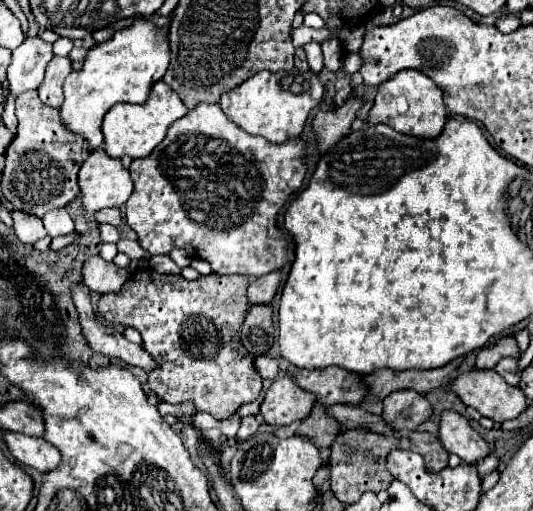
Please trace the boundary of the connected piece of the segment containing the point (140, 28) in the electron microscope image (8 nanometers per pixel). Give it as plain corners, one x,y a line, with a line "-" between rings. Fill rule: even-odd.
137,17
133,25
117,31
113,39
89,49
83,71
65,79
65,102
59,108
67,127
85,137
91,149
101,147
101,123
115,103
145,103
151,87
163,79
169,67
169,37
153,21

